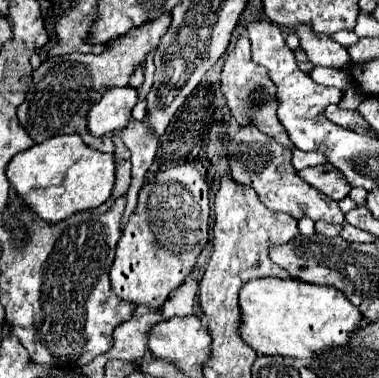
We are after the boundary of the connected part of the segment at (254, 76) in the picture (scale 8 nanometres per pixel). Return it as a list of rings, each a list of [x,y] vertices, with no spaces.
[[[240,37],[238,43],[234,45],[234,49],[226,55],[224,61],[224,69],[220,75],[220,87],[222,93],[226,97],[226,103],[232,111],[232,117],[238,121],[240,127],[246,125],[256,125],[264,135],[276,139],[276,143],[280,143],[282,147],[288,147],[292,151],[292,165],[296,169],[304,169],[304,167],[314,167],[320,163],[326,163],[324,157],[320,157],[320,153],[304,153],[300,149],[296,149],[284,129],[284,125],[278,121],[278,97],[276,97],[276,85],[270,81],[268,77],[268,69],[264,69],[262,65],[252,61],[250,55],[250,41],[246,37]]]

